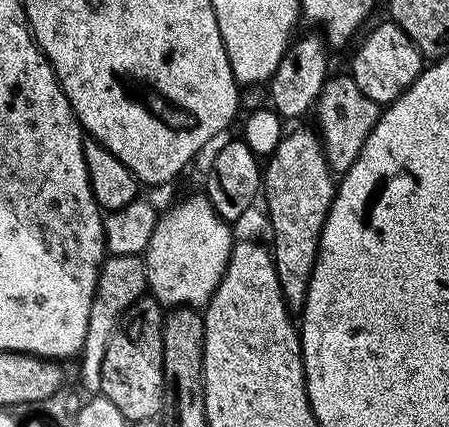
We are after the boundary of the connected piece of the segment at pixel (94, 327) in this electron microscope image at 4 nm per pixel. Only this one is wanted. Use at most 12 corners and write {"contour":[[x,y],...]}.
{"contour":[[141,255],[103,259],[78,390],[101,395],[108,339],[147,288]]}

